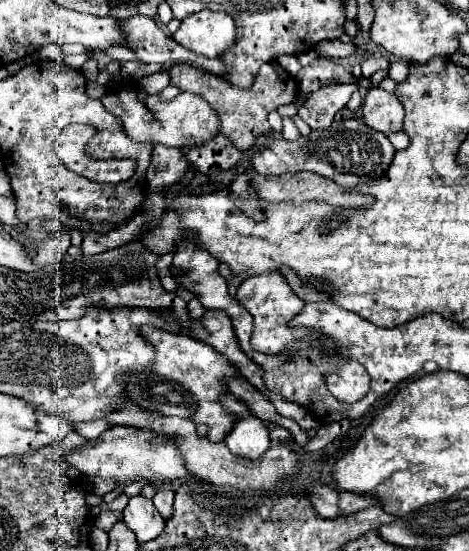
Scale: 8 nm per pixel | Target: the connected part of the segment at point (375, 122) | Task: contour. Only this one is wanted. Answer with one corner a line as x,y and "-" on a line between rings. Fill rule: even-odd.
371,88
365,94
363,106
361,106
363,122
383,134
401,132
403,130
403,106
395,98
395,94
383,90
383,88

